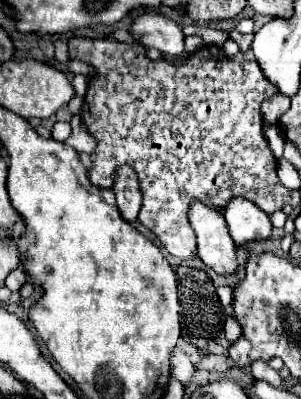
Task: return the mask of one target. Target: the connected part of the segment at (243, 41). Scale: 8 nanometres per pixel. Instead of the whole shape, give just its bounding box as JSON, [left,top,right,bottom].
[229,29,255,52]

